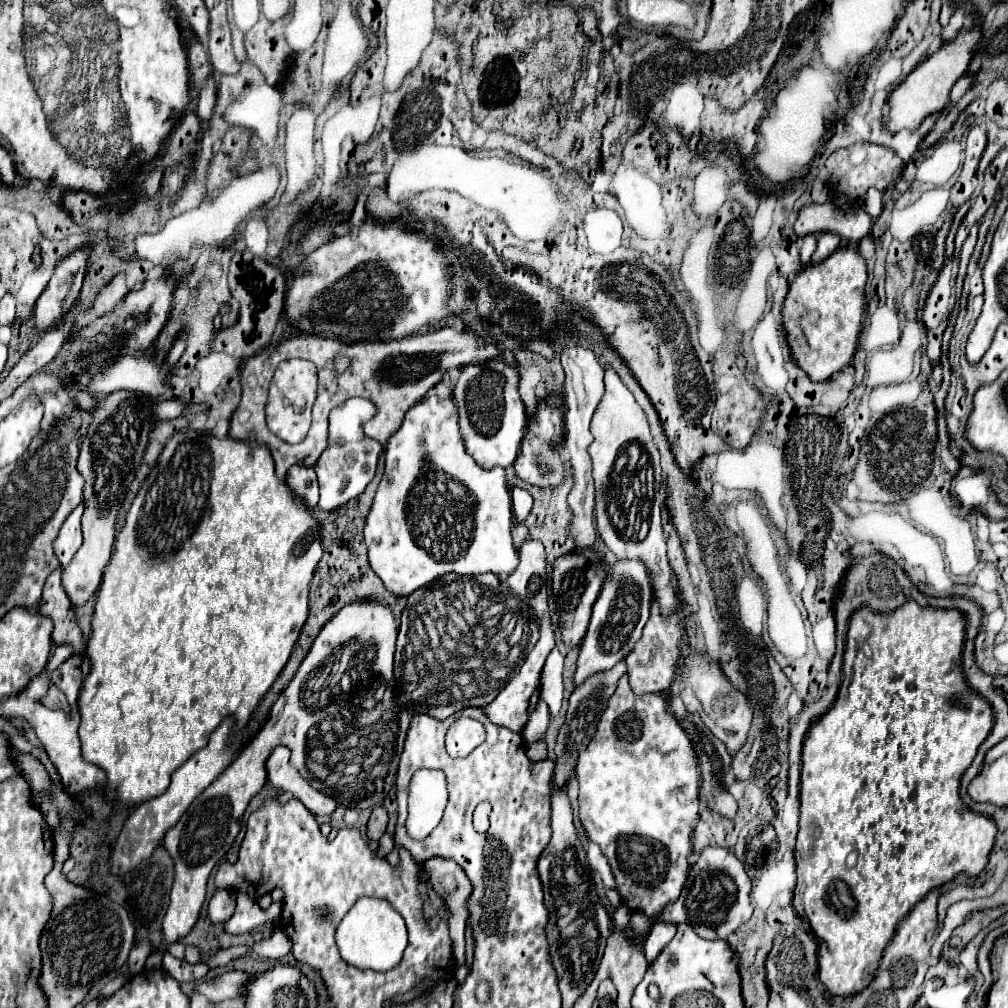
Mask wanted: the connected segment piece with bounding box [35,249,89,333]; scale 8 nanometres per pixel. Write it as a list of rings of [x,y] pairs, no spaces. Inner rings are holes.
[[[77,249],[57,265],[49,285],[35,305],[35,325],[39,325],[39,333],[51,329],[51,325],[59,325],[67,309],[71,309],[71,305],[79,297],[87,259],[89,251]]]

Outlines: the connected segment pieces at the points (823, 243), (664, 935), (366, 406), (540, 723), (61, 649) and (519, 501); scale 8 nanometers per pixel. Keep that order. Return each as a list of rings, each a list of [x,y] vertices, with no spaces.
[[[821,233],[817,239],[817,251],[811,257],[811,263],[819,263],[823,259],[827,259],[841,243],[841,237],[835,233]]]
[[[655,921],[653,927],[651,927],[651,933],[647,937],[647,947],[645,947],[645,955],[647,955],[647,961],[651,963],[663,949],[663,945],[667,945],[667,941],[675,935],[675,927],[673,925],[667,925],[663,921]]]
[[[349,399],[345,405],[339,409],[331,411],[329,417],[329,447],[321,453],[319,461],[315,463],[315,473],[319,479],[319,509],[321,511],[335,511],[343,507],[347,501],[355,499],[367,483],[375,477],[377,461],[383,451],[383,445],[379,441],[369,439],[363,433],[363,421],[369,421],[375,415],[375,405],[373,401],[367,399]]]
[[[539,699],[539,705],[537,709],[529,715],[529,721],[523,729],[523,739],[527,743],[535,743],[535,741],[541,741],[543,733],[547,731],[547,723],[549,723],[549,707],[545,701]]]
[[[57,645],[55,651],[53,651],[53,655],[51,655],[51,659],[49,659],[47,669],[49,669],[49,671],[57,669],[57,667],[59,667],[63,661],[67,661],[71,655],[73,655],[73,647],[71,647],[71,645]]]
[[[513,487],[511,495],[513,495],[513,511],[515,511],[515,519],[517,519],[517,523],[523,523],[523,521],[527,519],[527,515],[529,515],[531,507],[533,507],[533,497],[531,497],[529,491],[519,489],[519,487]]]

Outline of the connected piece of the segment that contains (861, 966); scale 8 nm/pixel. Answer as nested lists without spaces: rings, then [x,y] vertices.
[[[907,601],[897,607],[893,613],[875,613],[869,607],[861,607],[853,613],[847,643],[857,649],[855,655],[855,671],[849,685],[847,697],[841,697],[833,703],[833,707],[817,719],[803,743],[803,771],[801,771],[801,817],[799,817],[799,833],[795,845],[797,859],[797,887],[795,887],[795,909],[799,917],[807,917],[809,925],[825,945],[827,953],[819,953],[819,979],[827,987],[831,995],[855,995],[863,991],[875,977],[875,971],[881,963],[883,949],[891,941],[897,931],[899,921],[935,887],[951,881],[959,873],[967,873],[971,877],[979,877],[987,865],[989,851],[995,839],[995,823],[991,817],[967,811],[964,813],[963,801],[959,797],[959,781],[965,769],[971,765],[979,745],[987,739],[993,727],[993,709],[987,705],[979,693],[971,691],[963,677],[961,669],[961,651],[965,641],[965,617],[957,609],[933,609],[921,607],[915,601]]]

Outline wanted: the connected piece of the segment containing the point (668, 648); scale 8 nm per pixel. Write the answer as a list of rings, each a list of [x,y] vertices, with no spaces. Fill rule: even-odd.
[[[651,603],[651,617],[643,629],[641,639],[635,643],[631,653],[627,653],[625,663],[627,663],[627,675],[631,681],[631,687],[637,695],[641,693],[665,693],[671,687],[673,677],[677,675],[679,669],[679,657],[681,657],[681,621],[683,613],[675,613],[671,617],[663,617],[659,611],[657,603]],[[651,643],[651,649],[649,649]]]

